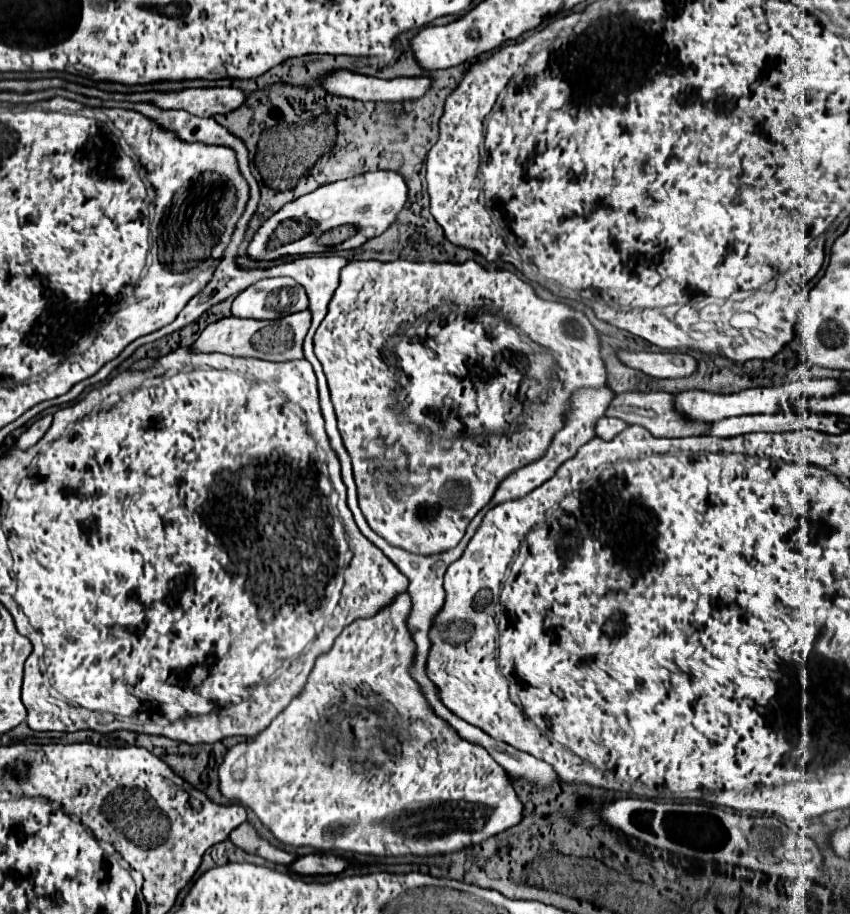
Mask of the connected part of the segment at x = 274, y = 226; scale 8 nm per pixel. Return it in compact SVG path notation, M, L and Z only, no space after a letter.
M372 171L342 181L326 183L316 191L290 201L290 205L284 205L278 213L266 219L258 229L258 233L254 235L248 247L248 255L252 259L264 261L264 259L278 259L282 255L322 253L324 247L318 245L318 239L326 231L346 223L356 225L358 233L352 239L340 243L336 249L360 247L364 241L384 233L396 221L398 211L402 211L406 201L408 201L408 185L402 173L398 171Z

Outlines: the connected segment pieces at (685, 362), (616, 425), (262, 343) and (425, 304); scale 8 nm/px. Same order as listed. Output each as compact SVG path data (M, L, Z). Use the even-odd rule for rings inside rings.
M622 351L620 361L644 371L650 377L658 379L674 379L674 377L688 377L696 373L698 361L688 353L630 353Z
M602 417L596 423L596 435L602 439L612 439L614 435L618 435L622 429L626 429L626 423L614 417Z
M310 311L292 313L274 321L256 321L256 319L238 319L238 317L222 317L216 323L210 323L200 337L192 343L194 353L224 353L230 357L254 357L266 361L290 361L302 359L302 341L310 327Z
M396 259L396 261L388 261L388 263L382 263L382 261L348 261L348 265L346 265L346 267L342 267L342 273L340 273L340 285L338 285L338 289L334 291L334 297L332 297L332 299L330 299L330 303L328 303L328 313L326 313L324 321L320 323L320 327L318 327L318 331L316 331L316 335L314 335L314 353L316 353L318 361L322 363L322 367L324 367L324 375L326 375L326 379L328 379L330 399L332 399L332 405L334 405L334 411L336 411L336 417L338 417L338 431L340 431L340 435L342 435L344 447L346 447L346 451L350 453L352 467L354 467L354 479L356 479L356 485L358 485L358 503L360 503L360 509L362 509L362 513L364 513L364 517L366 517L368 525L372 527L372 531L376 531L376 533L378 533L382 539L386 539L390 545L400 547L400 549L410 551L410 553L418 553L418 555L436 555L436 553L448 551L448 549L452 549L452 547L456 547L456 545L460 543L460 539L464 537L466 525L474 519L474 515L476 515L484 505L488 505L488 503L490 503L490 497L494 497L494 489L498 489L500 481L504 481L506 477L510 477L510 473L516 473L518 469L522 469L522 467L526 467L526 465L530 465L530 463L538 461L538 457L542 457L542 453L546 453L546 449L550 447L550 443L552 443L552 439L554 439L554 433L556 433L558 429L562 429L562 425L564 425L564 413L568 413L568 411L570 411L570 403L572 403L570 399L572 399L572 395L576 393L576 389L584 389L584 387L594 387L594 389L598 389L598 387L604 387L604 385L608 383L608 371L606 371L604 359L600 357L600 331L592 327L592 333L590 333L590 331L582 331L582 333L585 334L578 336L579 338L570 337L570 334L566 329L564 329L564 321L578 321L582 327L592 327L592 325L590 325L590 321L588 321L588 317L586 317L582 311L576 311L574 307L570 307L570 305L566 305L566 303L540 299L540 297L536 295L534 287L532 287L530 283L526 283L526 281L518 279L512 271L508 271L508 269L498 269L498 267L492 267L492 265L490 265L490 267L484 267L484 265L480 265L478 261L474 261L474 259L468 259L468 261L464 261L464 263L452 263L452 261L442 261L442 263L440 263L440 261L424 261L424 263L420 261L420 263L418 263L418 261L406 261L406 259ZM436 307L440 307L440 311L442 311L444 307L462 307L462 309L468 309L468 315L464 315L464 313L460 313L460 311L454 311L454 315L452 315L452 317L442 319L442 313L440 313L440 315L436 315ZM540 345L552 351L554 361L556 361L556 369L554 369L554 361L550 361L550 357L546 357L546 353L542 353ZM404 399L406 399L406 401L410 401L408 405L416 405L414 409L412 409L412 407L408 407L408 409L406 409L406 417L408 417L408 420L402 416L404 415ZM429 433L440 435L440 439L450 439L450 441L452 441L452 445L450 445L448 449L444 449L444 447L440 447L440 445L430 445ZM488 437L492 437L492 453L490 453L490 451L488 451L488 447L486 447Z

